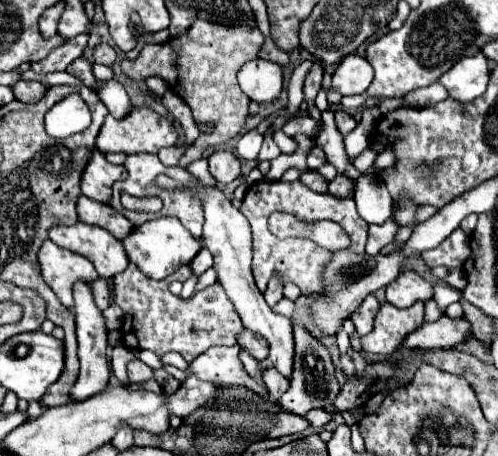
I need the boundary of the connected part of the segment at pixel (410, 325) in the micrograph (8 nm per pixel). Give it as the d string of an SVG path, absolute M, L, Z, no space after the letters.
M385 302L375 318L375 328L371 334L361 338L361 348L371 354L389 356L403 348L401 342L409 332L415 332L423 324L423 304L413 304L411 308L395 308Z

